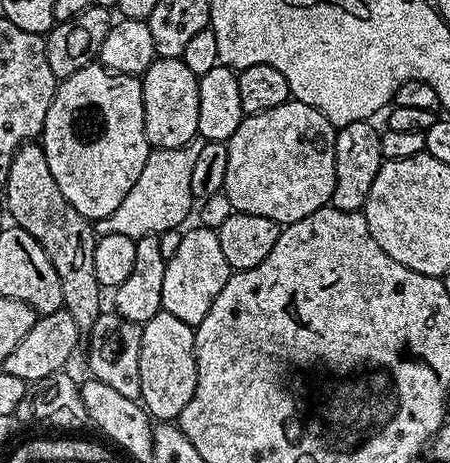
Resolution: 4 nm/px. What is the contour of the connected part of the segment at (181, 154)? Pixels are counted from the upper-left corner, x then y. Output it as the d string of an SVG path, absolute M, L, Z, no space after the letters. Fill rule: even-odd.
M196 136L185 147L151 150L138 181L130 187L130 192L126 193L122 204L118 205L118 209L110 218L93 224L95 234L102 237L109 236L110 233L119 233L137 240L143 236L159 235L165 231L181 228L194 206L190 189L191 170L194 169L195 161L202 153L202 147L206 142L206 139Z

